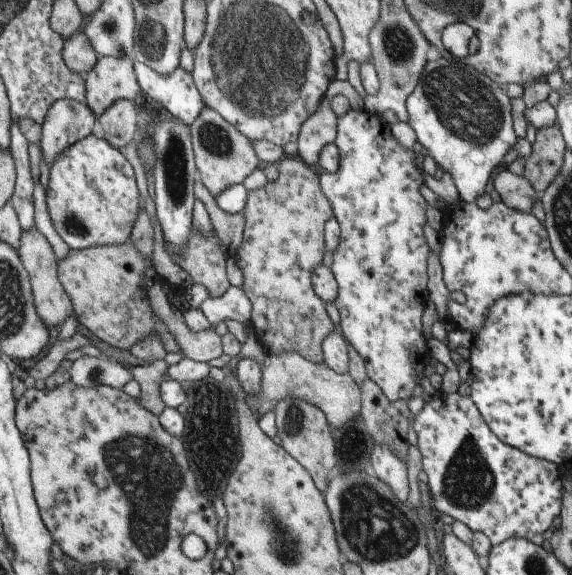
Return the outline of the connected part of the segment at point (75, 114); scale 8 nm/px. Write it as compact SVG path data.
M61 98L52 103L41 124L41 159L51 165L60 151L91 135L95 119L89 107L79 101Z

